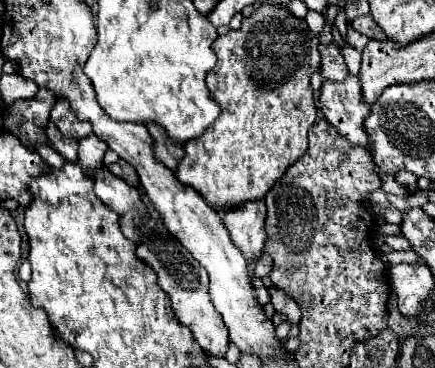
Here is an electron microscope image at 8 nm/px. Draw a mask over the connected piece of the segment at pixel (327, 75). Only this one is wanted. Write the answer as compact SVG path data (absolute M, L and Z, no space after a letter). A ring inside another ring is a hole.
M319 44L321 54L321 80L323 82L343 82L349 76L347 64L341 50L335 44Z

